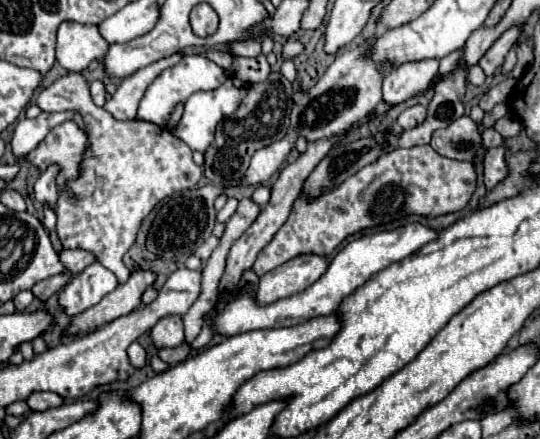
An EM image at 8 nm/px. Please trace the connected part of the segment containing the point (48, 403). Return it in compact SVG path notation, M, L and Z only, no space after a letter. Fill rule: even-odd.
M50 391L32 393L32 397L28 397L28 405L32 411L48 411L64 405L64 399L58 393L50 393Z

